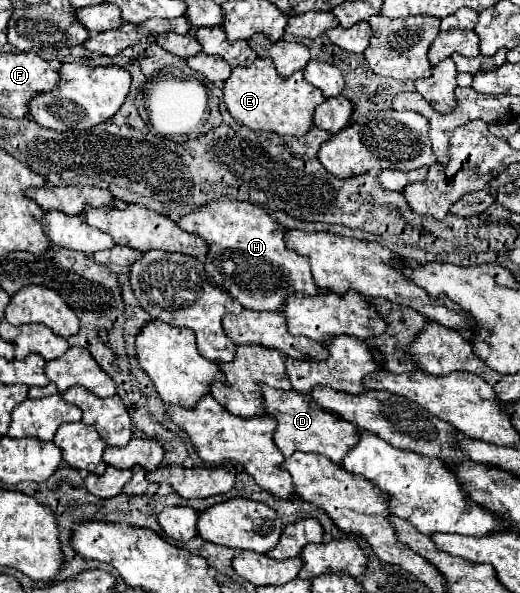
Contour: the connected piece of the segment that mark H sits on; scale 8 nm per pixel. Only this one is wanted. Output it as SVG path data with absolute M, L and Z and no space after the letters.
M218 198L208 202L206 208L182 216L178 226L204 238L208 244L204 264L208 278L236 298L244 308L258 312L282 312L288 296L294 292L318 296L308 258L286 246L284 226L266 208L250 202L238 202L234 198Z

